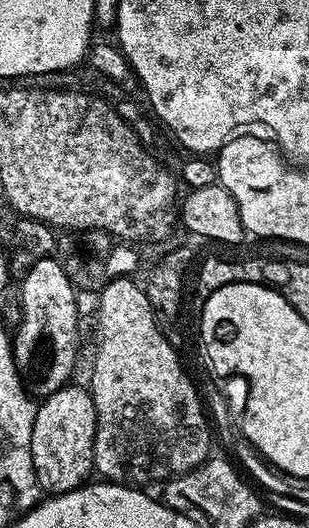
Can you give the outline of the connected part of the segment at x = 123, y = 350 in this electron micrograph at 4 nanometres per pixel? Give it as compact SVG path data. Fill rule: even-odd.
M130 276L117 277L108 280L98 294L98 297L100 296L99 310L95 313L95 362L91 365L89 388L95 414L97 415L97 423L95 424L95 473L98 476L103 476L100 478L106 479L111 483L127 483L132 480L130 477L135 477L134 484L143 487L146 486L147 477L151 481L163 483L180 473L187 473L189 470L196 469L196 467L203 464L212 452L211 433L213 434L213 429L209 424L209 417L205 412L204 402L201 400L200 390L195 390L195 385L191 382L190 375L183 370L183 365L179 362L182 361L180 354L175 352L174 347L167 342L165 335L159 329L154 309L147 298L147 290L140 282L138 285L137 281Z

